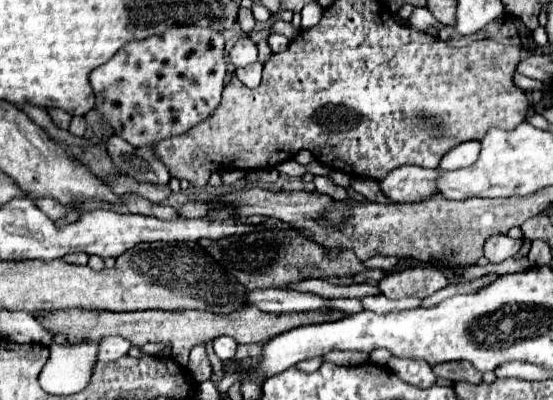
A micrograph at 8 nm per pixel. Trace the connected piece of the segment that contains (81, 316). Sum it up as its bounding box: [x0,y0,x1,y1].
[35,306,345,370]

